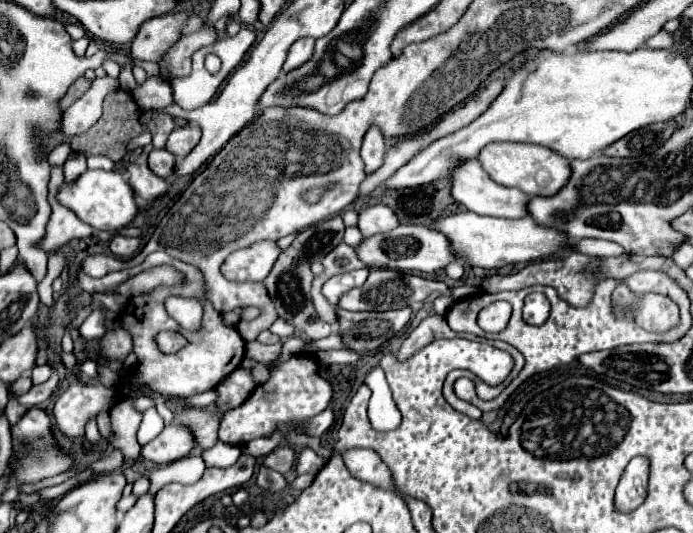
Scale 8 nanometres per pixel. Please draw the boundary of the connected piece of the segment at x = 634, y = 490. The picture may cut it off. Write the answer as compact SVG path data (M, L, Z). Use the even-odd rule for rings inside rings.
M634 457L616 489L616 507L618 511L634 511L646 499L648 491L648 477L650 477L650 463L644 457Z

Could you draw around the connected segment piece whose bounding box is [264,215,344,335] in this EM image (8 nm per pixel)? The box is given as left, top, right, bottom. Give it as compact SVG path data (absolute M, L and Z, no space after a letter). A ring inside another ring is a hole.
M334 215L330 219L324 219L320 223L314 223L306 229L302 229L296 235L296 239L292 241L292 245L286 251L280 253L270 275L264 279L264 287L266 287L270 299L276 305L278 317L284 319L286 323L294 325L302 335L306 335L306 329L310 325L320 323L316 319L316 311L314 311L312 297L310 297L310 283L312 283L312 277L314 277L312 271L310 271L310 263L320 261L328 251L332 251L338 243L342 243L342 235L344 235L344 223L342 223L340 215Z

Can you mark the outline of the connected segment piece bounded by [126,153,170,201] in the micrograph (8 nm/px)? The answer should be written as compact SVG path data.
M146 153L138 155L136 159L130 159L126 163L126 173L128 173L128 183L134 187L134 197L138 201L152 201L162 197L168 191L168 183L156 177L148 165L146 165Z

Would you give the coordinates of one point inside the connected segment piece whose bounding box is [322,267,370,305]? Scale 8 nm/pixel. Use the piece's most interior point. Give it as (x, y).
(334, 288)

